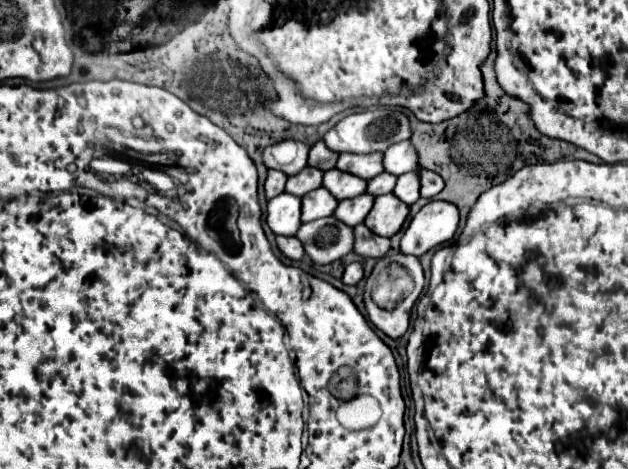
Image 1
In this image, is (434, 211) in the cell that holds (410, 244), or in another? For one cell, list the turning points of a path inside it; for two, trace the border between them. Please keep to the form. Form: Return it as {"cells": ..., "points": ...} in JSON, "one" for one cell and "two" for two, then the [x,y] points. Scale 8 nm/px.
{"cells":"one","points":[[416,229]]}

